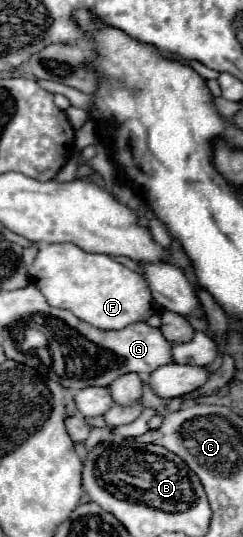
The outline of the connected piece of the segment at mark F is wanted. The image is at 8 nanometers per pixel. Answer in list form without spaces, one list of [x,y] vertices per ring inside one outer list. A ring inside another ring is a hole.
[[[74,243],[42,245],[32,267],[28,269],[28,275],[52,307],[72,311],[78,319],[98,329],[124,329],[126,325],[146,321],[160,311],[142,275],[108,255],[88,253]]]

